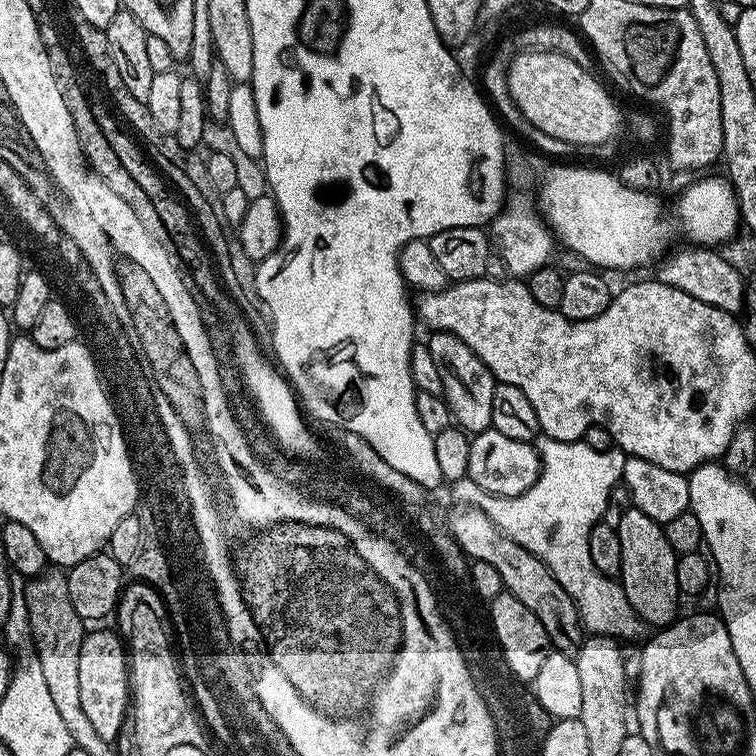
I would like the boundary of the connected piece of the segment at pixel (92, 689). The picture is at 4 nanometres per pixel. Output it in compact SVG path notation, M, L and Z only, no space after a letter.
M89 631L81 642L79 657L79 697L98 736L115 741L120 727L125 727L130 712L130 657L126 645L115 631Z

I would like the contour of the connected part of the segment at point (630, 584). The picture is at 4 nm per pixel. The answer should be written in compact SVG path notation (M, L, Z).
M625 508L620 520L615 521L618 542L622 542L622 566L618 583L628 605L645 625L667 626L677 619L676 607L682 601L676 569L678 553L672 549L670 542L666 542L663 527L654 522L654 518L646 518L646 514L637 508Z

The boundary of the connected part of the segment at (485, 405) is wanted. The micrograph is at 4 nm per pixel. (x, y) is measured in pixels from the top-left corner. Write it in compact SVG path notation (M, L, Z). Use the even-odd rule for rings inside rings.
M432 332L426 343L430 354L434 357L434 366L438 366L438 375L442 377L444 401L452 412L452 419L469 434L485 432L492 427L494 414L494 390L498 383L492 371L458 338L449 332Z

